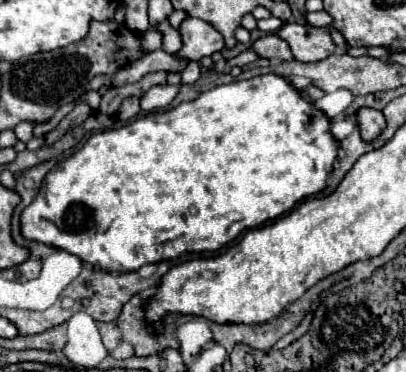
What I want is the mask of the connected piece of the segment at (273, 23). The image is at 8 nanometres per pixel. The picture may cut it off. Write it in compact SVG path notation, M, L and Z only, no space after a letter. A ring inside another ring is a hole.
M273 16L257 21L257 28L266 33L276 33L282 25L283 22Z

